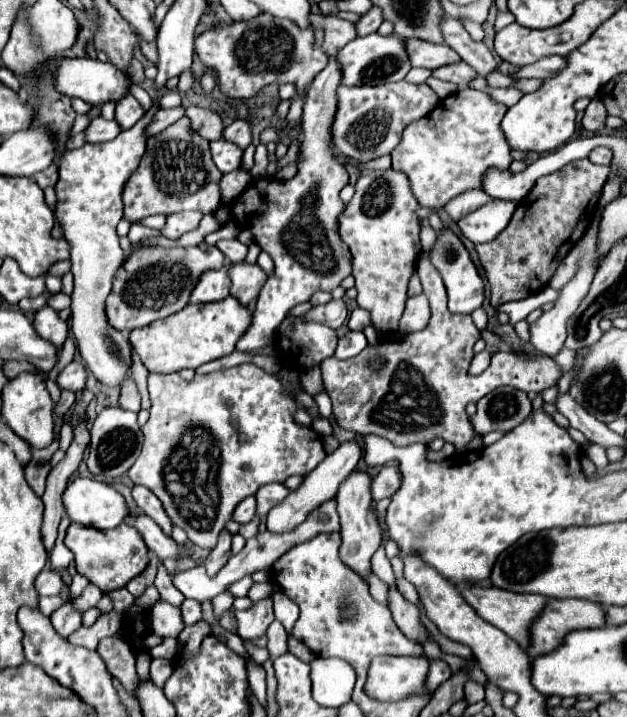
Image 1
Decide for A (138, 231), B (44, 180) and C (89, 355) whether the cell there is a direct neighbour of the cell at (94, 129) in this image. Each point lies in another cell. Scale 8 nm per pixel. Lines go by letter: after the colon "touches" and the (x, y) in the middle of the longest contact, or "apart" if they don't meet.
A: apart
B: apart
C: touches (103, 142)

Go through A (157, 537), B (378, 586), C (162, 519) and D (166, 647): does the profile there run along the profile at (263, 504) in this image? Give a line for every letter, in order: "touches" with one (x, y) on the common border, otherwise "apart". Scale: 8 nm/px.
A: apart
B: apart
C: apart
D: apart

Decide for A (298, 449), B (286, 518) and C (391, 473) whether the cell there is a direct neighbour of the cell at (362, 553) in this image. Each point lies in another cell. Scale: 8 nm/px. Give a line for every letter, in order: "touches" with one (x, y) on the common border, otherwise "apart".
A: apart
B: touches (343, 480)
C: touches (371, 490)

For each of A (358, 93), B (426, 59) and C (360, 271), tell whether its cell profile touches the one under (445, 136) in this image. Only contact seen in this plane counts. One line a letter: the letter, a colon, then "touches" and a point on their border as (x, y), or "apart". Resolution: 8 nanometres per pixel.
A: touches (412, 122)
B: apart
C: touches (409, 184)

